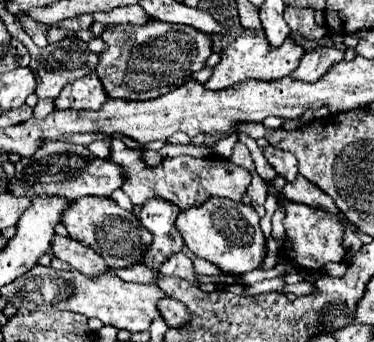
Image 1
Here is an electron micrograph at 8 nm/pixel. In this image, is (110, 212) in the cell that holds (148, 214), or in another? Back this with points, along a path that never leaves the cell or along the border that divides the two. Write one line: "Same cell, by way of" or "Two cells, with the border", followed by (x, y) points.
Two cells, with the border (134, 211), (139, 222), (149, 230), (153, 237), (153, 241), (146, 249), (142, 262)

